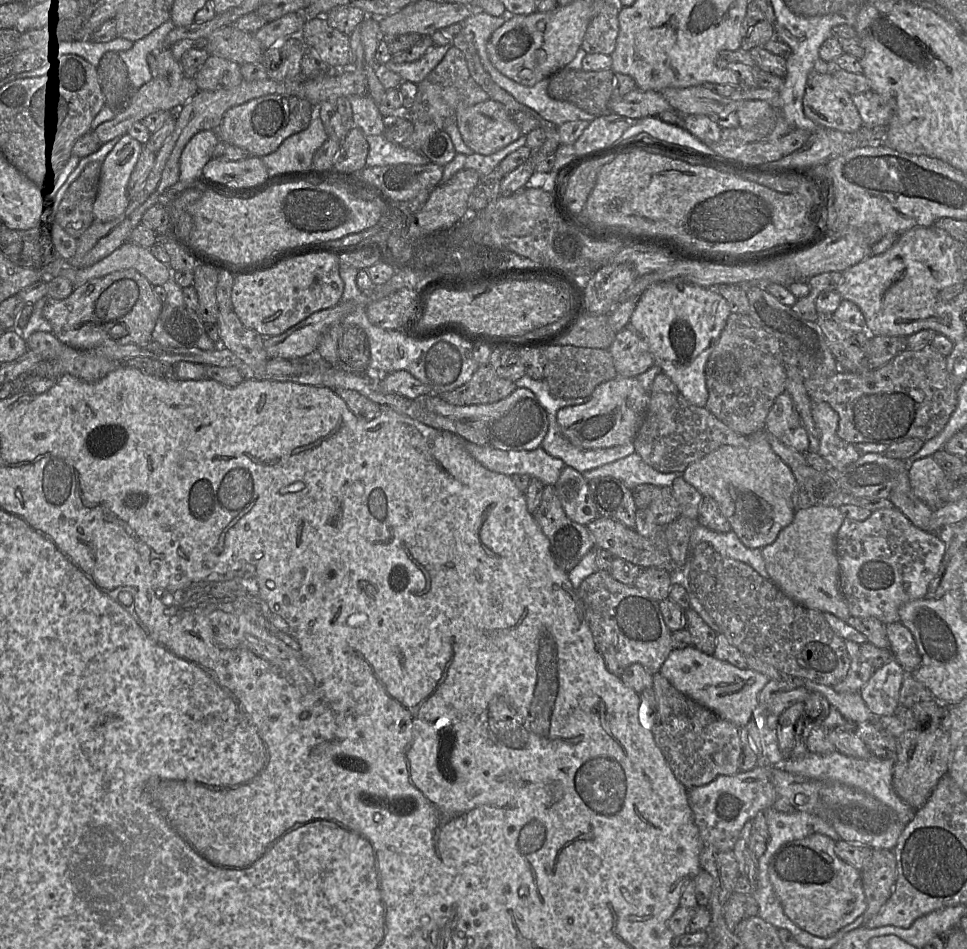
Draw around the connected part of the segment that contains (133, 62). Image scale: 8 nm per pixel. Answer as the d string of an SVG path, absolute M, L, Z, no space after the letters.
M169 20L147 37L134 43L133 49L126 51L122 56L135 90L140 90L153 79L148 55L157 49L164 49L165 39L174 29L179 29L179 27Z

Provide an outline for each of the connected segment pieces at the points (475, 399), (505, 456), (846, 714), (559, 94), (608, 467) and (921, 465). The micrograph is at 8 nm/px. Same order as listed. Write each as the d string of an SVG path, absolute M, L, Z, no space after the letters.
M485 364L467 383L438 396L456 406L490 404L508 397L516 388L515 382L498 376L491 365Z
M460 436L458 437L464 441L464 447L470 455L487 469L508 476L527 474L531 478L540 480L545 486L555 485L562 469L566 466L563 460L551 456L542 448L542 446L533 450L505 451L496 449L490 445L477 445Z
M804 681L804 688L809 692L821 693L842 716L854 726L861 728L869 725L874 716L862 699L860 691L838 693L833 687Z
M564 67L550 77L551 98L569 102L595 117L608 115L612 97L614 72L572 70Z
M634 452L627 457L583 472L582 475L587 481L600 477L613 477L632 490L640 484L671 487L674 479L682 474L659 472L645 463L637 452Z
M932 456L914 461L909 469L909 480L913 492L929 507L935 505L936 488L945 475L946 472Z

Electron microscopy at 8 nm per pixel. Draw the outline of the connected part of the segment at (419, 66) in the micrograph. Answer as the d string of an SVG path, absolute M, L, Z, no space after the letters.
M453 44L433 46L417 61L403 64L390 61L381 67L396 72L403 80L418 84L439 64L451 46Z

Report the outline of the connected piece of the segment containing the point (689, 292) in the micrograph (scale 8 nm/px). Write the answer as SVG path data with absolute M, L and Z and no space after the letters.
M660 282L641 295L629 324L648 345L655 365L672 380L683 397L697 407L705 407L709 397L705 367L731 313L728 302L715 288Z

